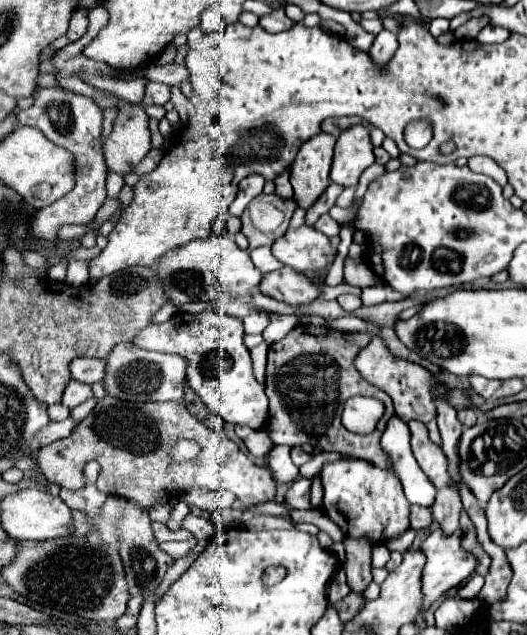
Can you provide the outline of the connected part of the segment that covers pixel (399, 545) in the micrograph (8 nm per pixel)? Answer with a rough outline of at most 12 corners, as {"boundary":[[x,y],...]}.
{"boundary":[[408,529],[400,537],[388,539],[390,551],[406,553],[414,543],[416,531]]}

